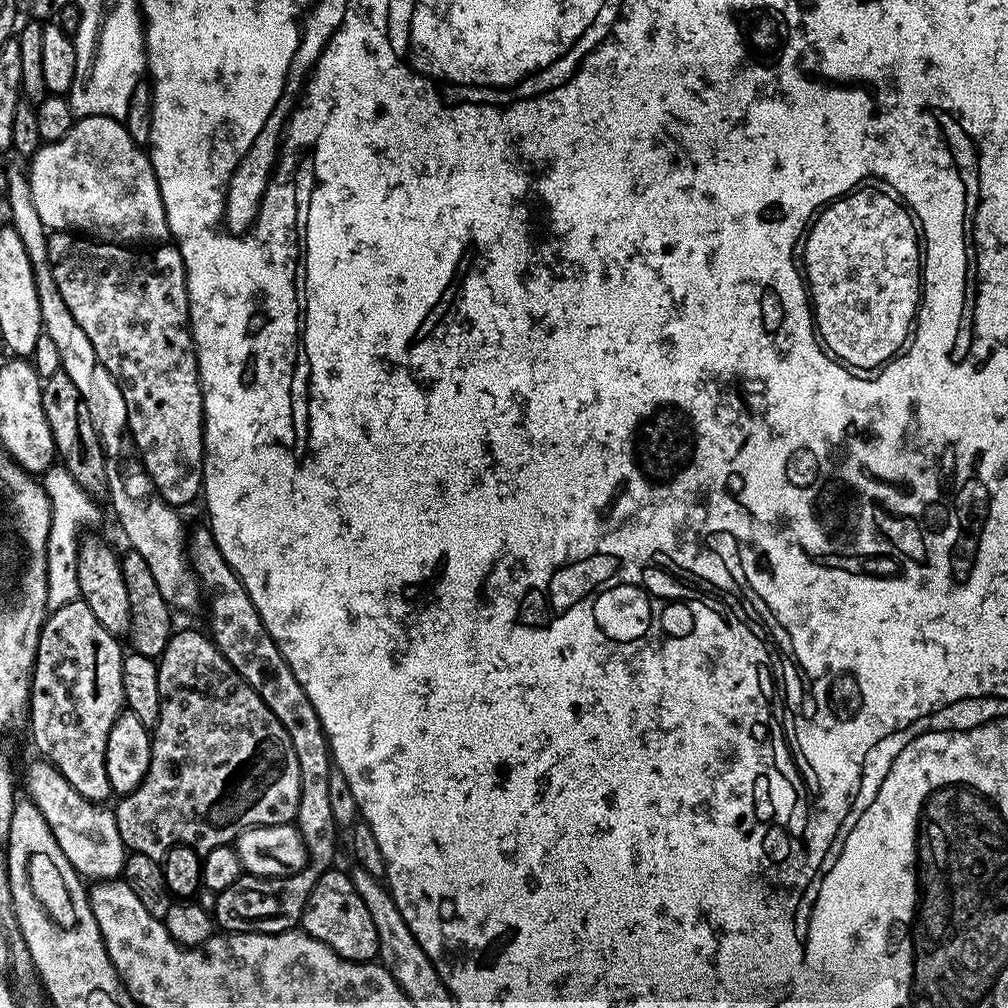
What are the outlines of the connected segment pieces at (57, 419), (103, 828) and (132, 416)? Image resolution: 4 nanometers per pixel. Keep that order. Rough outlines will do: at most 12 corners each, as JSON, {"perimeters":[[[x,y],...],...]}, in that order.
{"perimeters":[[[68,374],[43,381],[63,467],[89,496],[108,491],[90,410]],[[49,760],[24,776],[62,854],[92,882],[117,879],[115,811],[87,800]],[[57,231],[63,301],[165,502],[204,482],[180,249]]]}

